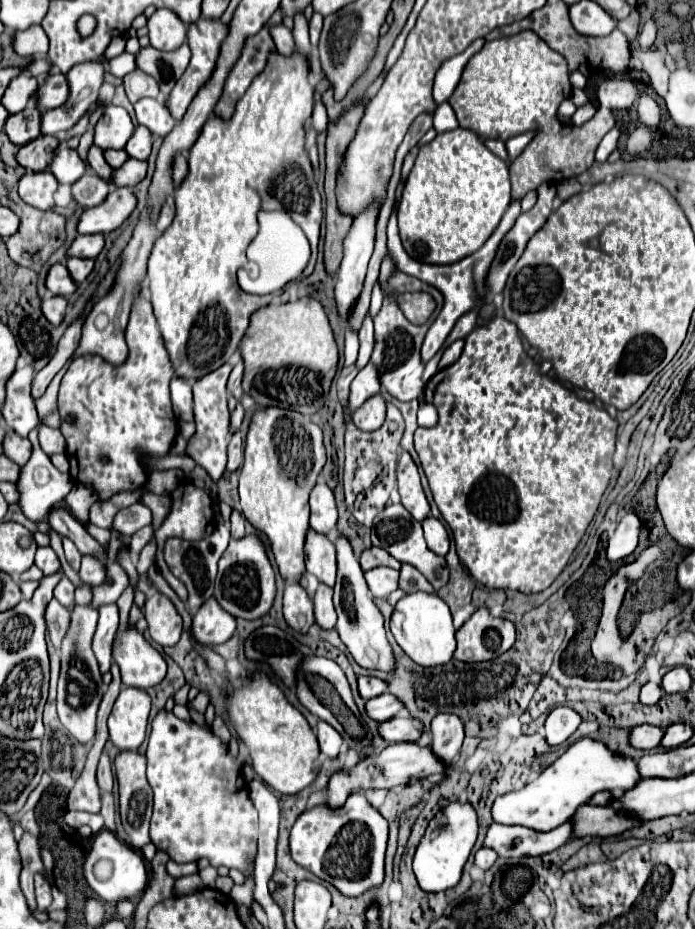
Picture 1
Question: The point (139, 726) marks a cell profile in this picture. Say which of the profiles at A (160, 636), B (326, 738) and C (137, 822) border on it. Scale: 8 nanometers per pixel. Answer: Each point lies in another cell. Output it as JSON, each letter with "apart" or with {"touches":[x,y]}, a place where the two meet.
{"A":"apart","B":"apart","C":{"touches":[128,749]}}

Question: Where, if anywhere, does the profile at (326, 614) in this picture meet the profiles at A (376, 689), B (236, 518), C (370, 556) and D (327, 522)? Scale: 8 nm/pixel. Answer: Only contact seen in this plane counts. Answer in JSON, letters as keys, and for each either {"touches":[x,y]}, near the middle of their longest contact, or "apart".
{"A":"apart","B":"apart","C":"apart","D":"apart"}

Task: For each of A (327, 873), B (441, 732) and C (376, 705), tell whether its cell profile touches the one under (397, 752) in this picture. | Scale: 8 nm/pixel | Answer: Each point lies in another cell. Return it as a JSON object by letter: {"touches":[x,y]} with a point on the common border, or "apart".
{"A":{"touches":[343,801]},"B":{"touches":[438,757]},"C":"apart"}

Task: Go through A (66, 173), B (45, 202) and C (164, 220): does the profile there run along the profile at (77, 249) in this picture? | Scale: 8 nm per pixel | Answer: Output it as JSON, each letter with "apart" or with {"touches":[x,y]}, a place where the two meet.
{"A":"apart","B":"apart","C":"apart"}

